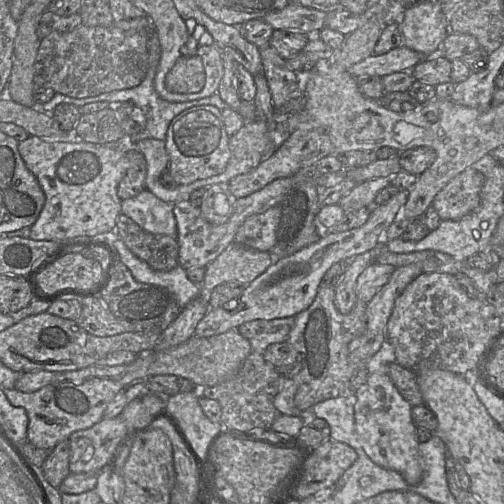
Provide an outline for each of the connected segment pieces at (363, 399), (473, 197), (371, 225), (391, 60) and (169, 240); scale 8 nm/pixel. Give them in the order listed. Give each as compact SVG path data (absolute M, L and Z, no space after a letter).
M379 367L370 373L355 396L356 431L358 441L367 456L376 465L400 473L407 484L413 486L419 484L423 478L423 470L416 427L411 418L412 406L401 396L391 381L388 367Z
M471 167L455 176L432 202L440 219L456 221L475 211L481 202L484 182L484 175Z
M399 191L385 204L373 206L366 223L358 228L344 232L323 232L315 243L299 251L274 260L273 263L248 284L239 297L233 310L223 307L210 308L198 323L195 336L211 337L253 320L273 320L296 316L306 310L314 301L327 270L338 262L349 262L358 255L380 245L387 228L399 217L408 199L409 191Z
M405 45L390 50L382 55L372 55L349 68L349 73L356 79L378 76L383 78L389 74L410 71L424 57Z
M122 213L116 222L116 236L153 270L170 271L179 265L176 237L150 233Z

